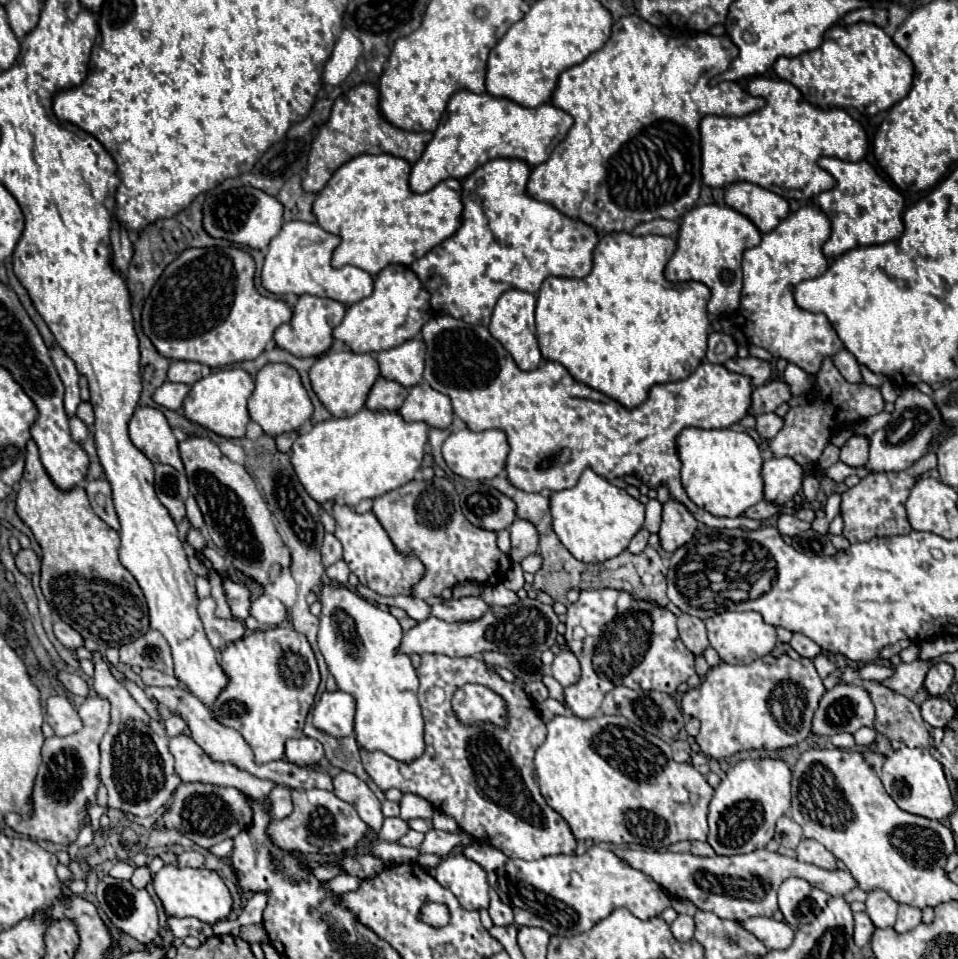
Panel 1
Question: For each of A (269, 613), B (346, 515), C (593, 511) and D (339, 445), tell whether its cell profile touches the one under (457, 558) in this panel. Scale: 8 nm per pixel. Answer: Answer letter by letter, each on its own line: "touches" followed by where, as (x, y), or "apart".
A: apart
B: touches (399, 550)
C: apart
D: touches (396, 488)

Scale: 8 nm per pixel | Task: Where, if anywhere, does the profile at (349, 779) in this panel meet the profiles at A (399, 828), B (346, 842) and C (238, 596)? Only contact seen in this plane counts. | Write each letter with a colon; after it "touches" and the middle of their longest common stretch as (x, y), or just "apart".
A: touches (380, 826)
B: touches (353, 806)
C: apart

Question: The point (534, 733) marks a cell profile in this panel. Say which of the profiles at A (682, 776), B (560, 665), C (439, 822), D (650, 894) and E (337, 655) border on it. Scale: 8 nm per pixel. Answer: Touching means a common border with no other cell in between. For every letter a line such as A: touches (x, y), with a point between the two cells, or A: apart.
A: touches (540, 790)
B: apart
C: touches (450, 816)
D: touches (541, 857)
E: touches (423, 731)

